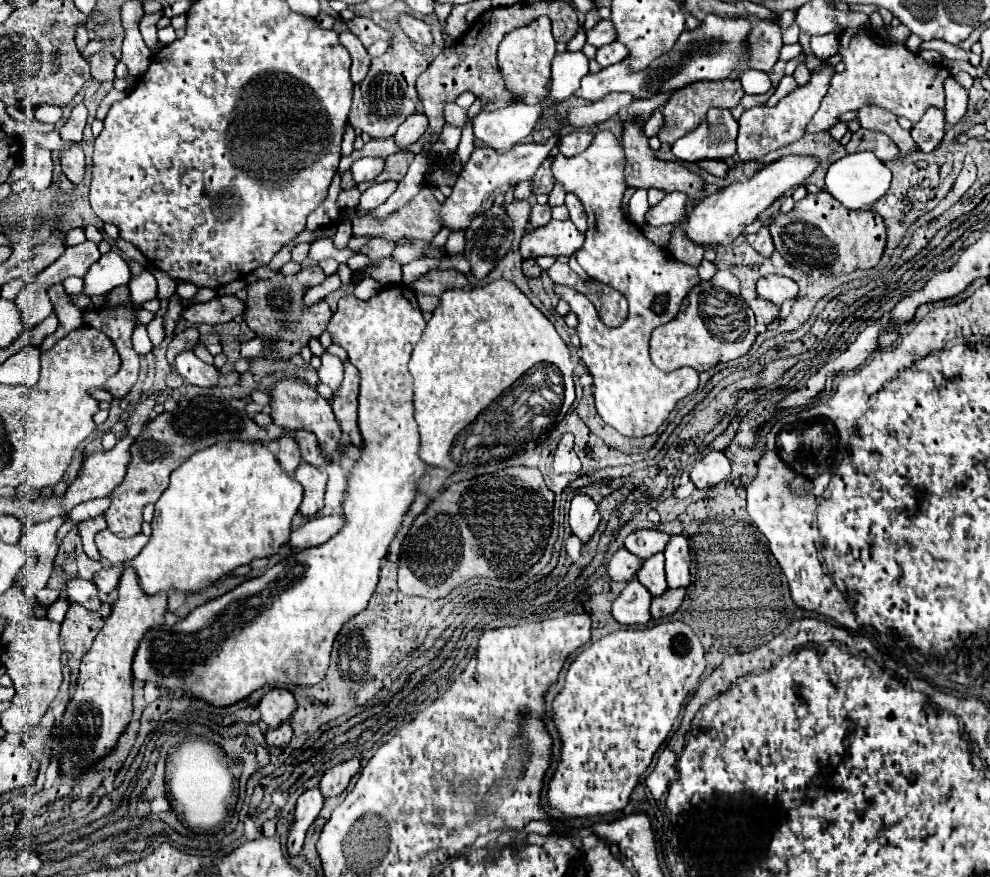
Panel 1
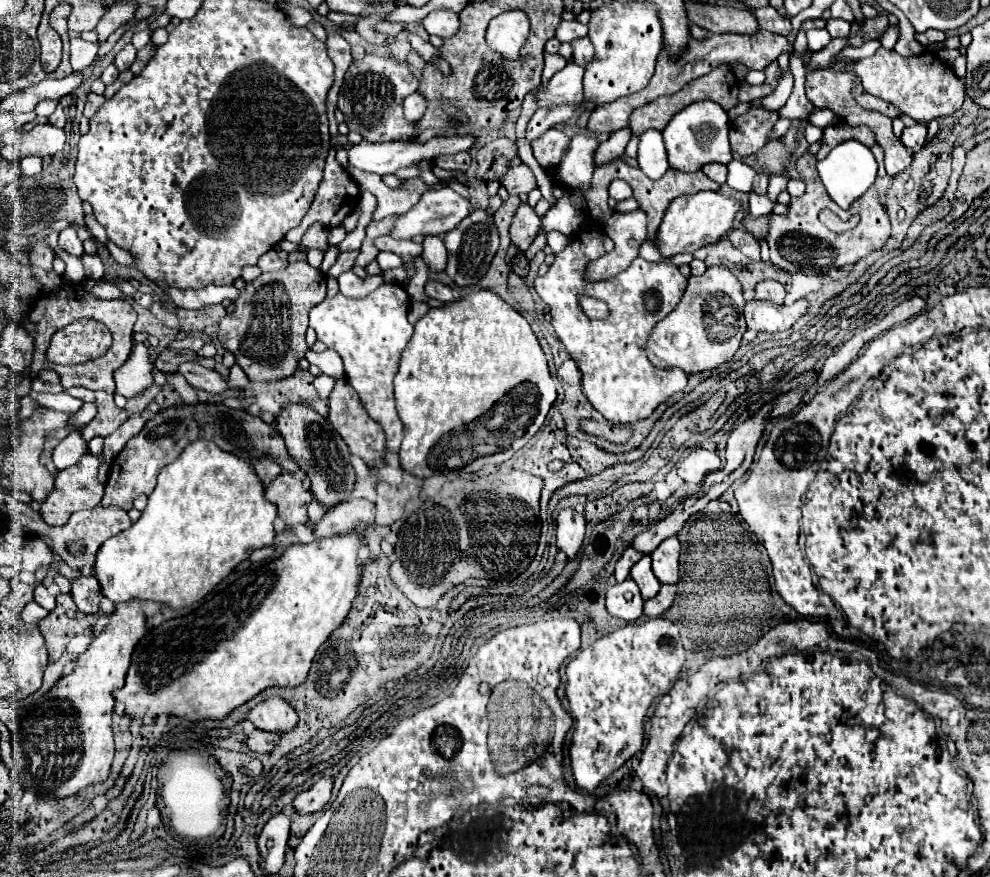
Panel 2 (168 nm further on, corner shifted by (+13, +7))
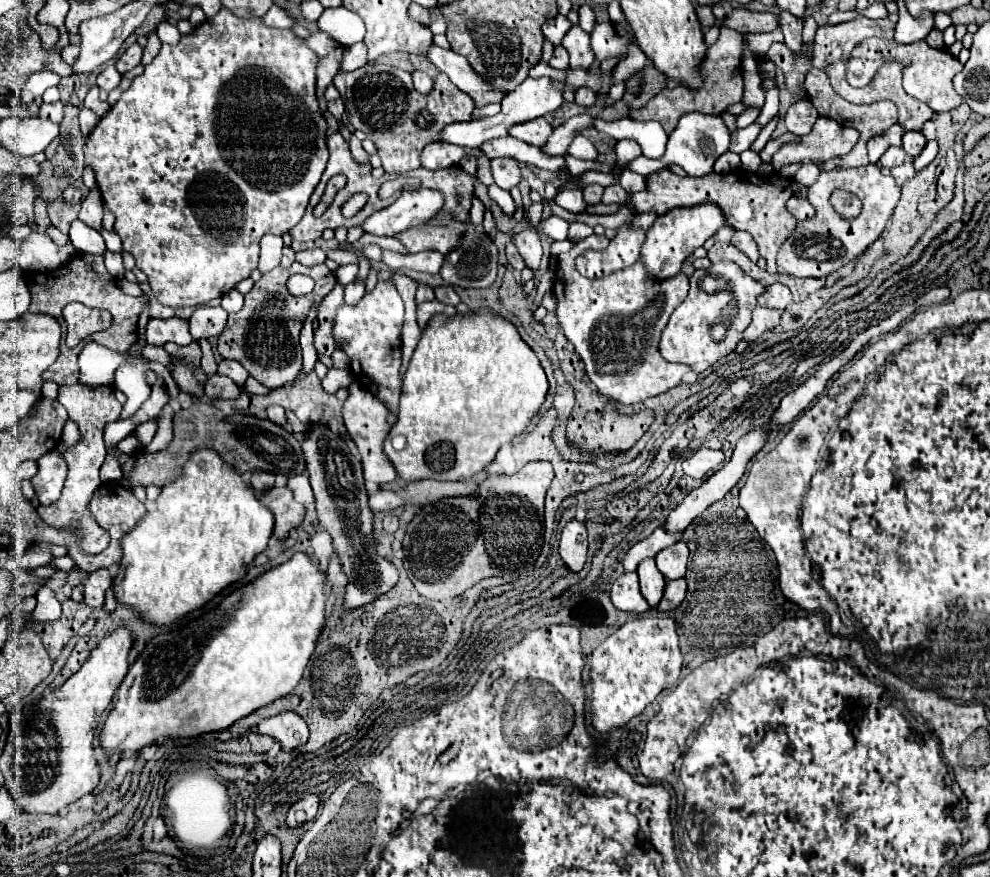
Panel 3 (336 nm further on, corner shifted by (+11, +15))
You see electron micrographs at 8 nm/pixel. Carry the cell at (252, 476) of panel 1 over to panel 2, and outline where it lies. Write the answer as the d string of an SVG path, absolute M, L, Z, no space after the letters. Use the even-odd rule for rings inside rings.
M196 441L196 443L188 445L174 463L166 465L160 471L158 485L152 491L152 495L148 497L148 507L142 511L140 519L132 527L128 527L126 531L122 531L122 533L110 537L108 541L104 541L104 545L98 549L98 557L96 557L96 577L98 577L100 585L102 585L102 593L104 593L104 597L108 597L114 603L126 603L126 601L138 599L138 601L156 601L156 603L168 605L172 609L188 607L188 605L200 601L204 595L208 595L222 579L226 579L232 573L232 569L238 563L242 563L244 559L248 559L252 551L262 549L262 547L270 547L274 543L274 535L276 535L274 533L274 519L276 519L276 507L270 501L264 499L264 483L258 481L252 465L246 463L244 459L238 459L232 453L226 453L226 451L218 449L210 441Z

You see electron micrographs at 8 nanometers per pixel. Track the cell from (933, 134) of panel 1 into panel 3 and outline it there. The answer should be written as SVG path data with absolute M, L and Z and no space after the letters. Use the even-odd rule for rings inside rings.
M906 131L902 137L902 147L910 157L916 157L926 145L926 137L922 131Z

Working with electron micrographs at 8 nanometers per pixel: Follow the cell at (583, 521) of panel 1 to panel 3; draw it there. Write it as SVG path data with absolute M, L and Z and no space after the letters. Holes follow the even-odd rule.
M568 521L562 529L560 537L560 557L568 565L570 571L578 573L582 571L586 563L586 551L588 551L588 541L586 541L586 525L582 521Z

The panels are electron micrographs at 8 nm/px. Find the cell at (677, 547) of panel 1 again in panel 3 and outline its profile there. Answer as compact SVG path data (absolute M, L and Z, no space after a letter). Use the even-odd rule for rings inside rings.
M676 541L672 547L656 555L656 565L666 579L682 579L686 575L686 563L688 563L688 545L684 541Z

